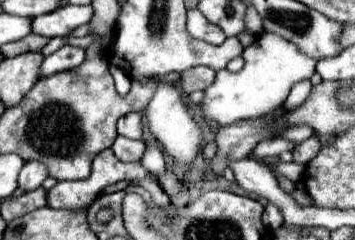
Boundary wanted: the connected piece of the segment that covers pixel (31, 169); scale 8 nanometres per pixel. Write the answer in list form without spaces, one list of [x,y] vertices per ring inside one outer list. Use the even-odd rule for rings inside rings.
[[[35,159],[25,161],[25,167],[19,173],[19,189],[21,191],[33,191],[41,187],[41,183],[49,177],[49,171],[43,163],[37,163]]]

